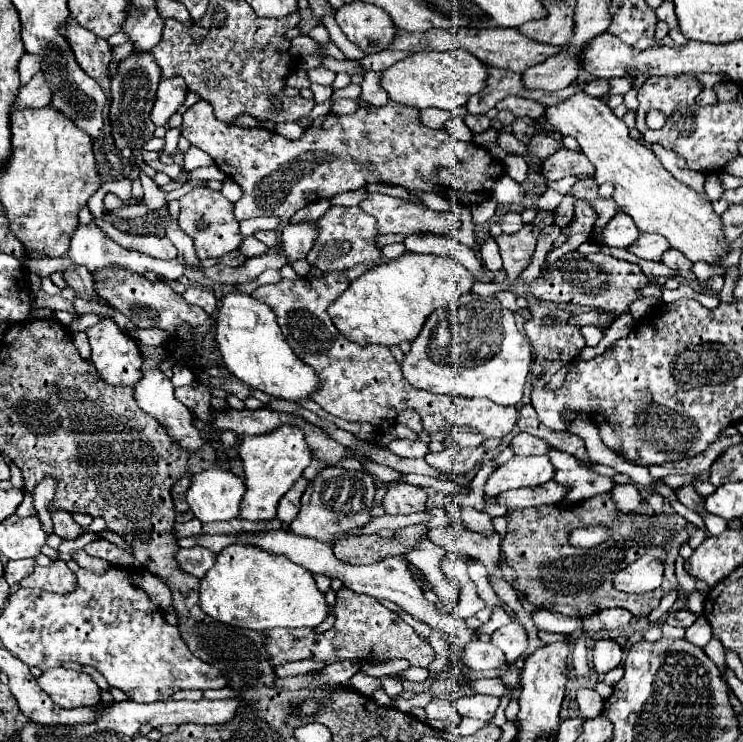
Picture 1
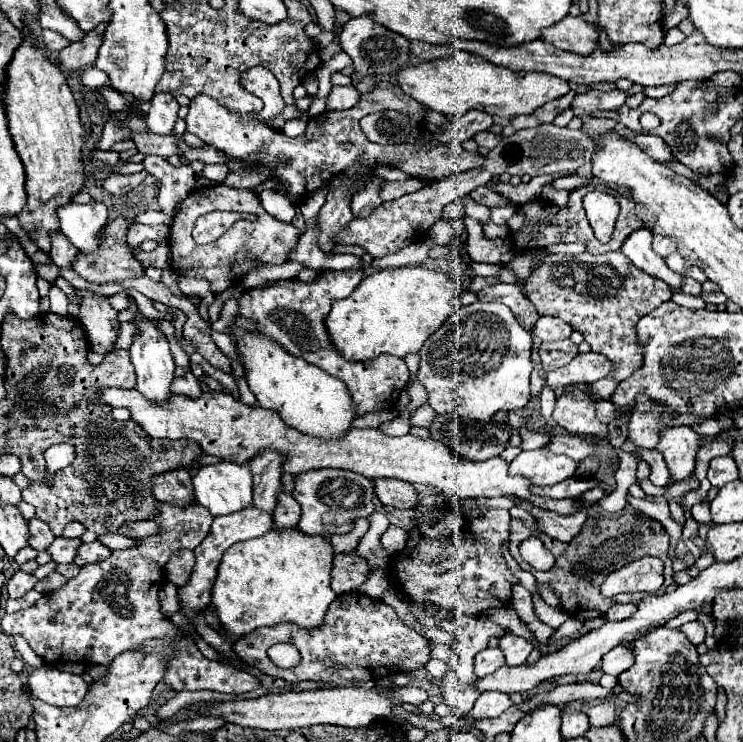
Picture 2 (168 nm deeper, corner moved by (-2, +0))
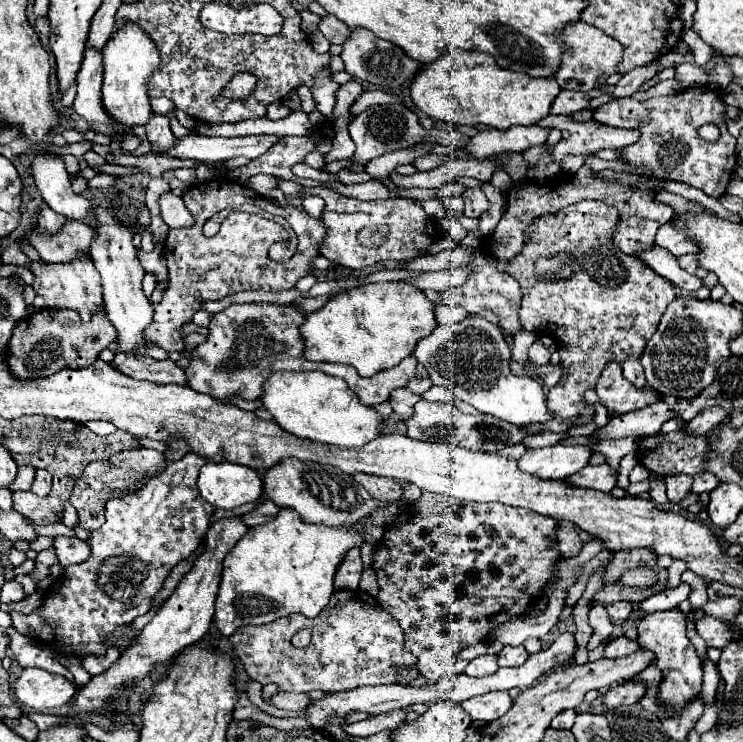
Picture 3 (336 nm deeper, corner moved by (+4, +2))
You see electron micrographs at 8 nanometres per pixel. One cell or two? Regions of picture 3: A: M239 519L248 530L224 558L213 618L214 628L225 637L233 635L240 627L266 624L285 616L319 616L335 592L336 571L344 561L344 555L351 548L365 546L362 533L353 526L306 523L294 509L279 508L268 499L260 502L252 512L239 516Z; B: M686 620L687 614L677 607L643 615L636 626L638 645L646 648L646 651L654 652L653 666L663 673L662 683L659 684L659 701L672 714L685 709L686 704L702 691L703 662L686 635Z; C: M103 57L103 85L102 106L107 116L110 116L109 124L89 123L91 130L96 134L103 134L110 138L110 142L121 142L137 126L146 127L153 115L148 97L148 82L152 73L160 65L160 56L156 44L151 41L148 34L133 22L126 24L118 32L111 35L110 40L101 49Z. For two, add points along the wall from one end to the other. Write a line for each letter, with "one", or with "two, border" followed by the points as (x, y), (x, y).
A: two, border (280, 508), (277, 514), (268, 521), (248, 528)
B: one
C: one

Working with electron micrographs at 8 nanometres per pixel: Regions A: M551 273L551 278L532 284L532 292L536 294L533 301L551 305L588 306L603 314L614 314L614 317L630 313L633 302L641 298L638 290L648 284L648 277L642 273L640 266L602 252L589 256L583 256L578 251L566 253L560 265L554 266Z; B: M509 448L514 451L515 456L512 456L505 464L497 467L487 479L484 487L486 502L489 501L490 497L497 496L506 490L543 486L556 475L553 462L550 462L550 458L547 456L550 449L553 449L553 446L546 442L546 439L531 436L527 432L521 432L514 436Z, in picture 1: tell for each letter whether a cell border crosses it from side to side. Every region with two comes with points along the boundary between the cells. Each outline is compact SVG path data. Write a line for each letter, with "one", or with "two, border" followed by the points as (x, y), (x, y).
A: one
B: two, border (515, 455), (531, 454), (546, 455)

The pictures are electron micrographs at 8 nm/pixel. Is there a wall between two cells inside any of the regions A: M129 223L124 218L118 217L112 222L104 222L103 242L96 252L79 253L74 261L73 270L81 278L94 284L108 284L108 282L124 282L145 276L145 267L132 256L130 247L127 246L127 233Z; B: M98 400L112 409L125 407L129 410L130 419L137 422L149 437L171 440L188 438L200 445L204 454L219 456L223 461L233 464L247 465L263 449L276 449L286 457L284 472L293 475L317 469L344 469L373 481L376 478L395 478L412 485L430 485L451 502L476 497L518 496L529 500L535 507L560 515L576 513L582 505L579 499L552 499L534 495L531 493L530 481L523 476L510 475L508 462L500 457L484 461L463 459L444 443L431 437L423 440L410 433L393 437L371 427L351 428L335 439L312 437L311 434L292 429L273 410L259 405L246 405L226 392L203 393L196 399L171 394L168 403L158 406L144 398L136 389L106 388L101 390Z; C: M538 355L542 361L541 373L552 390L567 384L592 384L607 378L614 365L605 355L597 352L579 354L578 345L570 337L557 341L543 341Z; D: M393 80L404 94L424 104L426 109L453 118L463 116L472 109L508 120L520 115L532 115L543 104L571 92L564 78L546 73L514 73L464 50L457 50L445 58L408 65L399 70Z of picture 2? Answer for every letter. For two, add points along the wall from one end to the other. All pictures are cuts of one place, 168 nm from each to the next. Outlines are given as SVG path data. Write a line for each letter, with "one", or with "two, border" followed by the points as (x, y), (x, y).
A: one
B: one
C: two, border (578, 354), (564, 365), (549, 371), (544, 376)
D: one

